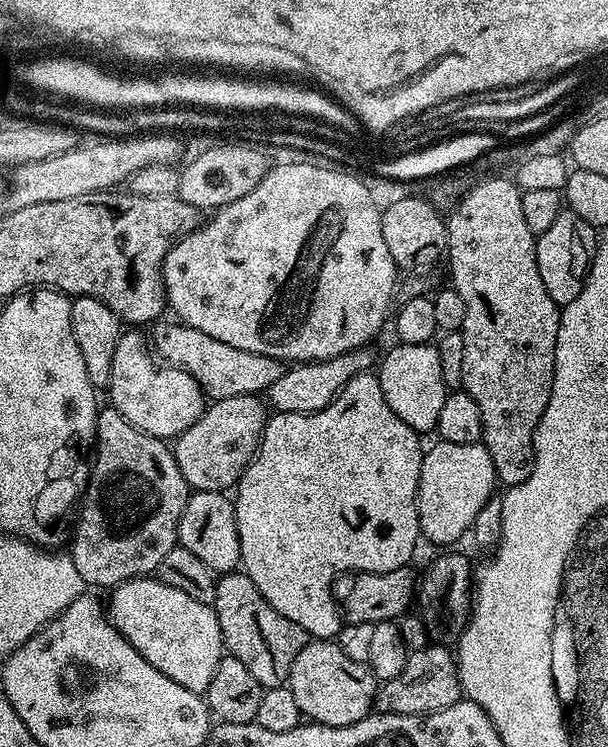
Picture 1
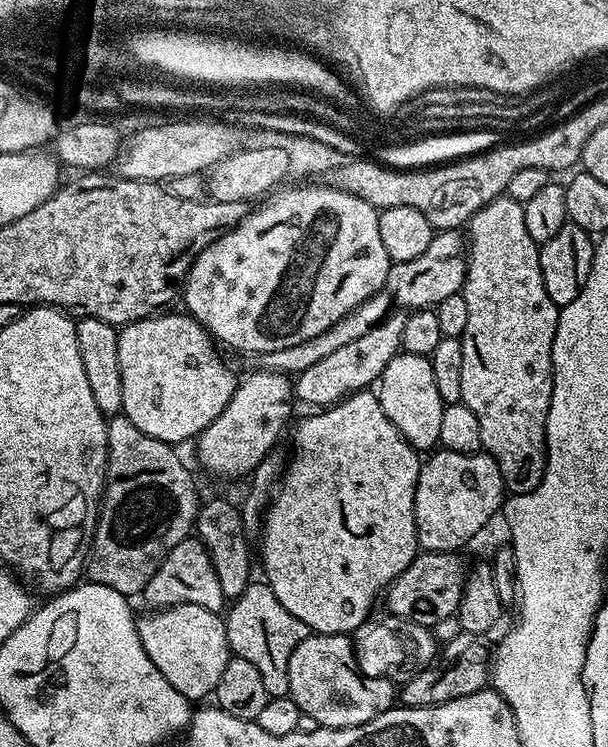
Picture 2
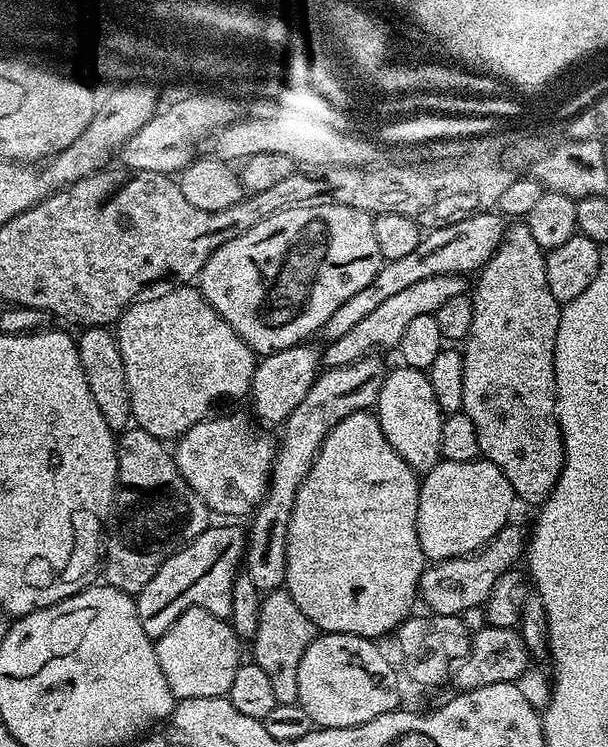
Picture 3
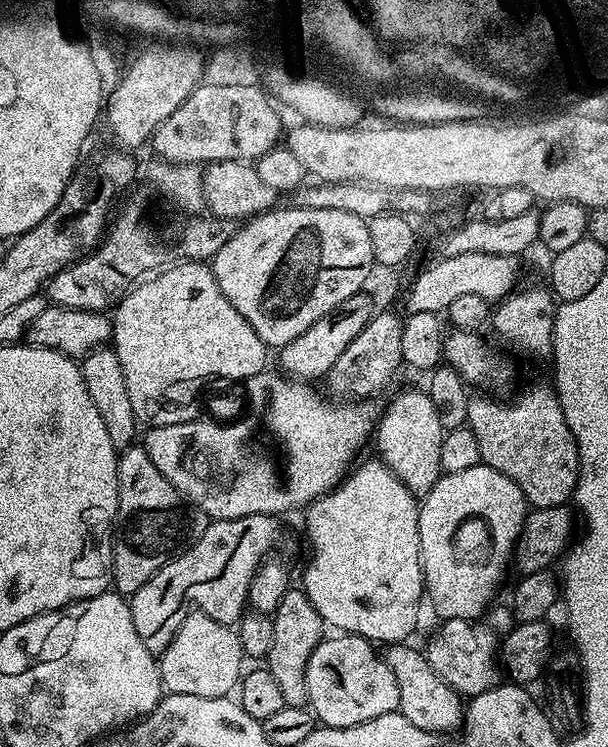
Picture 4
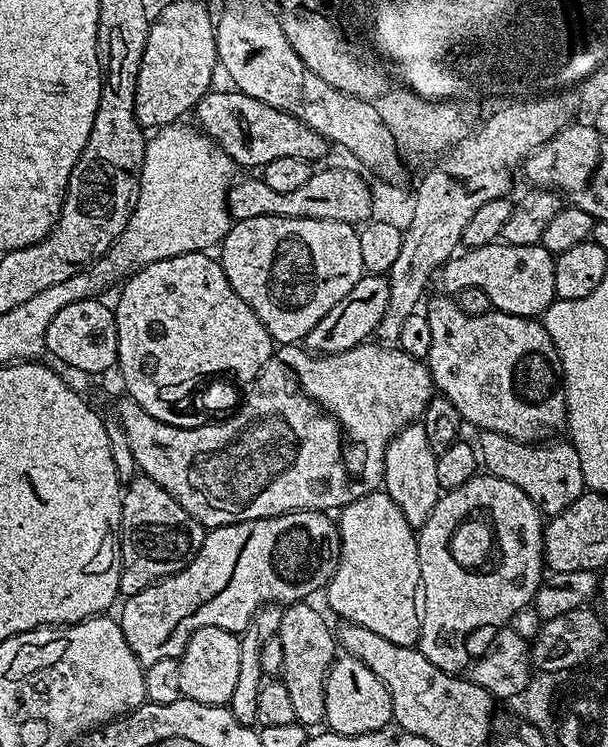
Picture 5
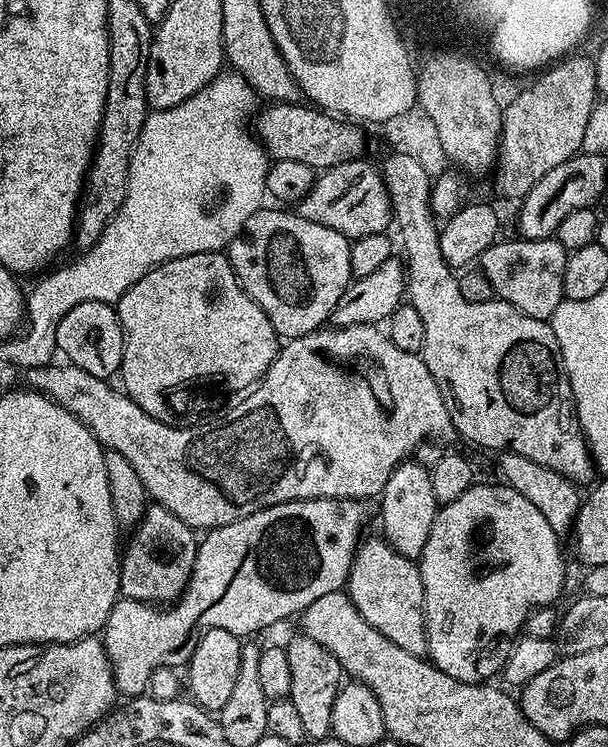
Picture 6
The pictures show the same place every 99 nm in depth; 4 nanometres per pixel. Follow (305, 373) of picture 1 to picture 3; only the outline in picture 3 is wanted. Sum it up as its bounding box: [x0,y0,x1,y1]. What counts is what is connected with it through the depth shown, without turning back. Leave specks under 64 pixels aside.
[322,275,465,368]

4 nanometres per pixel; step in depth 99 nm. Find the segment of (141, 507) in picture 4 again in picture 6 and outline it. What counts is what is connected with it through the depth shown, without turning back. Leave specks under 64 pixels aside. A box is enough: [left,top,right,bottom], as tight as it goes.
[120,503,198,606]

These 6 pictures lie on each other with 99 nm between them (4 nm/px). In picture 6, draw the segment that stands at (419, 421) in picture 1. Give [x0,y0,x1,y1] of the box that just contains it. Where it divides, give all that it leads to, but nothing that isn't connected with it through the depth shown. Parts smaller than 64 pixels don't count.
[378,458,438,558]

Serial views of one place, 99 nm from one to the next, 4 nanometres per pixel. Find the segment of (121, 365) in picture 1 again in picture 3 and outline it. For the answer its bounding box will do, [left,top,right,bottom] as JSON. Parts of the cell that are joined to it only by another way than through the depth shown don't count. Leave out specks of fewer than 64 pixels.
[115,286,258,442]

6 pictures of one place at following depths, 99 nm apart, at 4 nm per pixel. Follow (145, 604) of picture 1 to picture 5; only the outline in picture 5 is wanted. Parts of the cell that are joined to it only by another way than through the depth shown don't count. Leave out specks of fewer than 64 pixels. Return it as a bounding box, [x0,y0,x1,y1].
[175,626,240,706]

